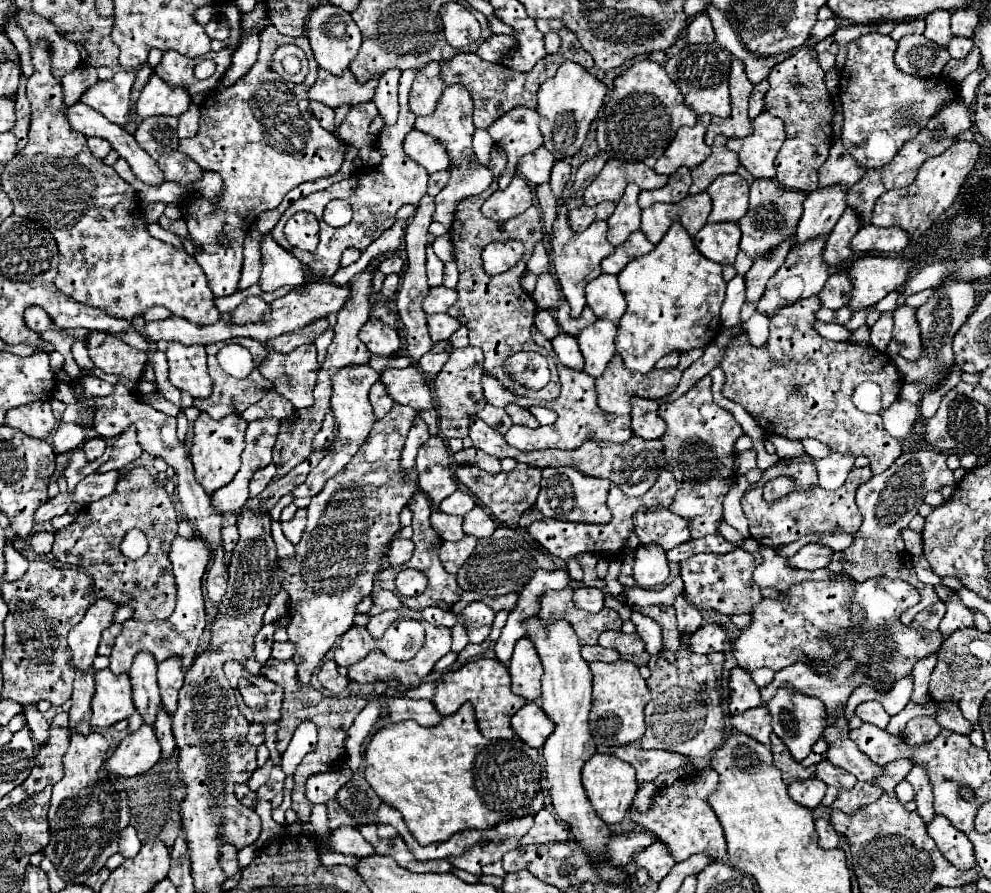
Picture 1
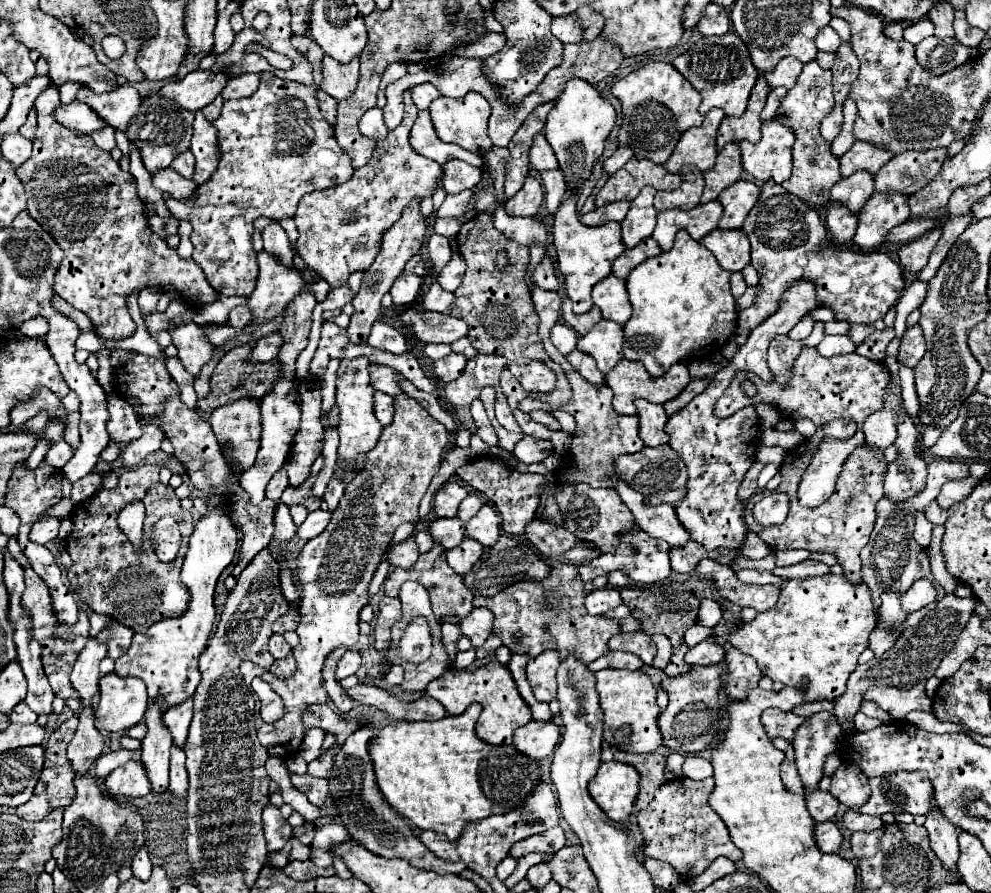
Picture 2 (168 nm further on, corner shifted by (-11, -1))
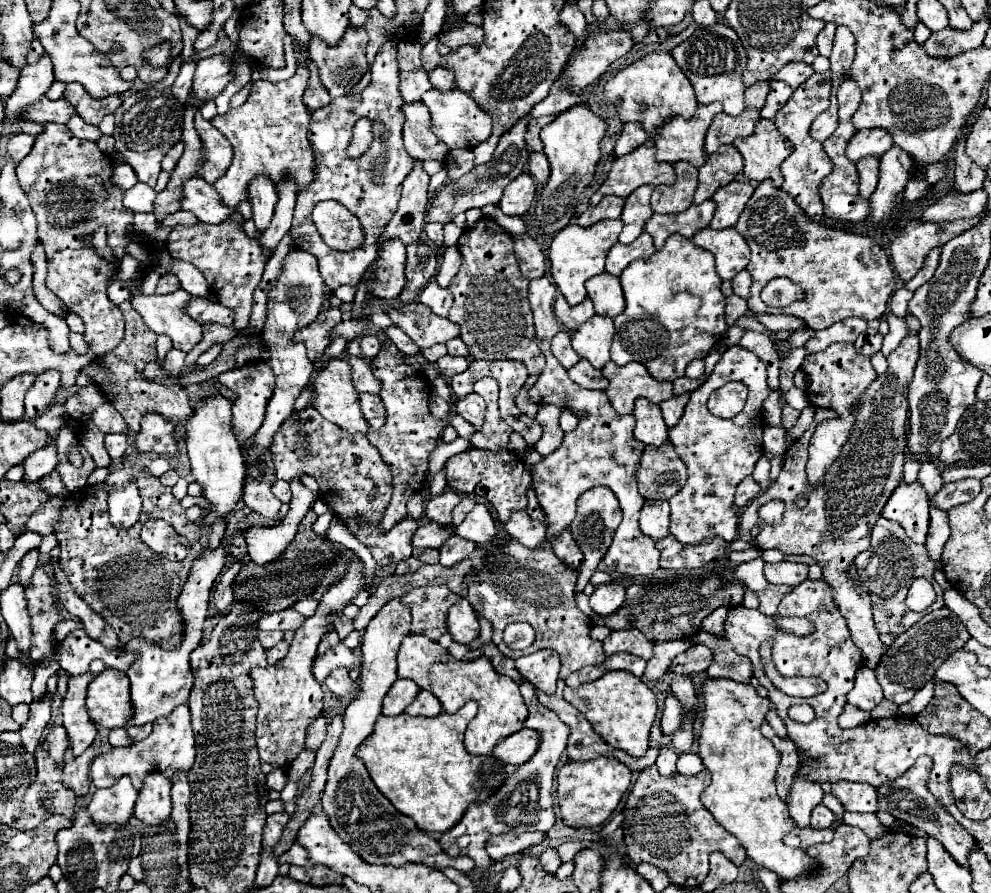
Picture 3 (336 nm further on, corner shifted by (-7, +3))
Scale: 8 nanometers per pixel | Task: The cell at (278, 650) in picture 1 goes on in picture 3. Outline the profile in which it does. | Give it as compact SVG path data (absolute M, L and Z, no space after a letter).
M260 631L258 639L260 639L264 649L270 649L270 647L274 647L282 639L282 635L284 635L282 631Z

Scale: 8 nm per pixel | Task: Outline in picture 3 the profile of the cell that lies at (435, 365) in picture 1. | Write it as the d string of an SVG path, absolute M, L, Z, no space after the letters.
M444 355L440 357L440 361L436 361L436 367L440 371L440 375L444 377L454 377L456 373L462 373L468 369L472 357L454 357L454 355Z

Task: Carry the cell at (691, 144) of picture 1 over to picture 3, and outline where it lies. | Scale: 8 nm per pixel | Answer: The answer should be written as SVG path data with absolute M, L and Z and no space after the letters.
M720 103L700 105L696 109L694 119L686 121L682 117L674 117L668 123L664 123L662 131L654 137L656 161L666 163L688 161L694 167L702 167L706 161L704 137L712 119L720 111L722 111Z

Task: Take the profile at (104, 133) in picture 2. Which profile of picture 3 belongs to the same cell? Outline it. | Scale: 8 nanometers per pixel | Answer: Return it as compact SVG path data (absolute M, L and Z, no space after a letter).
M74 115L68 123L66 123L66 127L78 137L78 139L90 139L90 141L98 141L100 139L100 129L98 127L94 127L94 125L88 125L82 117L78 117L78 115Z

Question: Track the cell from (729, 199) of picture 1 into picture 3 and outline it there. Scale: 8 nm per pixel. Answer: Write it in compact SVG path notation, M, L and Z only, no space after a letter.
M732 181L730 185L718 189L712 199L716 201L716 213L710 221L712 229L726 229L726 227L734 227L744 205L748 203L748 199L752 197L754 189L748 183L742 181Z

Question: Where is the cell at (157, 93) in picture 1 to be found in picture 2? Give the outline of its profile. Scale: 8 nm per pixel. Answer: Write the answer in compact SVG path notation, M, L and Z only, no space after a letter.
M192 71L184 79L172 79L168 85L160 89L162 97L172 97L184 109L188 111L200 111L206 105L210 105L214 99L222 93L222 89L228 83L226 73L214 73L214 71Z

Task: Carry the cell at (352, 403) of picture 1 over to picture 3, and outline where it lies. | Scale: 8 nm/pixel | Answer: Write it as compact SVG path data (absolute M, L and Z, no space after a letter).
M330 359L324 369L320 369L314 379L312 379L312 387L314 387L314 401L312 405L316 407L316 411L332 421L334 425L338 425L340 429L348 431L348 433L368 433L368 421L364 421L362 409L360 409L360 401L356 395L356 389L352 385L352 373L350 373L350 365L346 359Z

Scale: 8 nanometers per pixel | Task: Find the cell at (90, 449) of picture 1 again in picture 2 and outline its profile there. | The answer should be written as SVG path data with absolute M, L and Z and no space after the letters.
M110 441L110 443L106 445L106 449L102 451L102 455L100 455L100 457L102 457L104 461L108 461L108 463L114 463L114 461L118 461L120 453L122 453L122 451L120 451L120 445L118 445L118 443L114 443L114 441Z

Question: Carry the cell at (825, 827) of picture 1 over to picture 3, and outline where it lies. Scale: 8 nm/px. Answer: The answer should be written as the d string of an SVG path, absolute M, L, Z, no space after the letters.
M794 827L786 837L784 837L784 843L786 845L792 845L792 847L800 847L800 849L806 849L810 845L816 845L816 843L828 843L832 841L832 829L812 829L812 827Z

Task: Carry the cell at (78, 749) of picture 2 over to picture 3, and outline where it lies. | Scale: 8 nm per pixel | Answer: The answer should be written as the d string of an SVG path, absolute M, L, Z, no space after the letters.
M90 745L80 757L72 755L72 749L66 749L64 755L64 785L74 789L76 795L86 795L90 791L90 765L96 757L96 745Z

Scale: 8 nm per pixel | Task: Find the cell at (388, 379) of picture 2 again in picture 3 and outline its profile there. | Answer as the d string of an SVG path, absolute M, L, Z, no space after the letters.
M348 357L352 365L352 379L358 393L380 393L380 381L374 377L370 365L360 357Z

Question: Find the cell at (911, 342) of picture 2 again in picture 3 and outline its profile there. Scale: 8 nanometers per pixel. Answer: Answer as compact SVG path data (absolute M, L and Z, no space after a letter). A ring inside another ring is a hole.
M910 333L888 355L888 371L884 375L878 375L878 379L862 395L860 405L856 409L858 423L850 431L850 437L838 461L830 469L824 485L818 491L808 491L804 465L808 459L807 448L810 437L818 423L838 417L835 411L818 409L806 433L788 447L784 455L784 467L776 483L746 505L740 517L740 529L738 529L738 537L742 537L744 541L754 541L760 549L780 549L784 555L806 553L818 561L818 565L824 569L824 579L834 589L834 603L846 617L854 643L860 647L864 655L864 663L870 669L874 669L876 663L880 661L884 653L884 645L872 621L870 597L860 589L856 579L850 579L850 563L860 551L870 547L870 531L876 519L880 517L886 499L892 495L894 487L902 479L902 463L904 463L904 451L906 451L904 433L906 433L906 419L908 419L906 395L908 395L908 385L912 381L916 361L918 361L918 335ZM800 495L806 495L808 499L808 505L802 509L796 505L796 497ZM770 499L784 499L786 503L784 519L780 525L774 525L774 527L760 525L758 515L756 515L756 509ZM752 527L760 527L760 533L756 537L750 535Z

